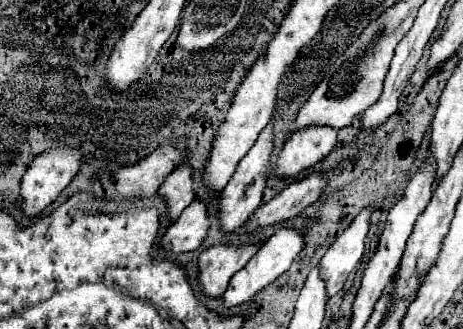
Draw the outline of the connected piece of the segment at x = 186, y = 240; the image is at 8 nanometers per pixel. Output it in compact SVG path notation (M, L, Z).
M194 200L184 212L182 216L164 232L160 246L166 252L174 252L174 254L182 254L182 252L192 252L196 250L206 232L208 232L208 214L206 214L206 206L200 200Z

